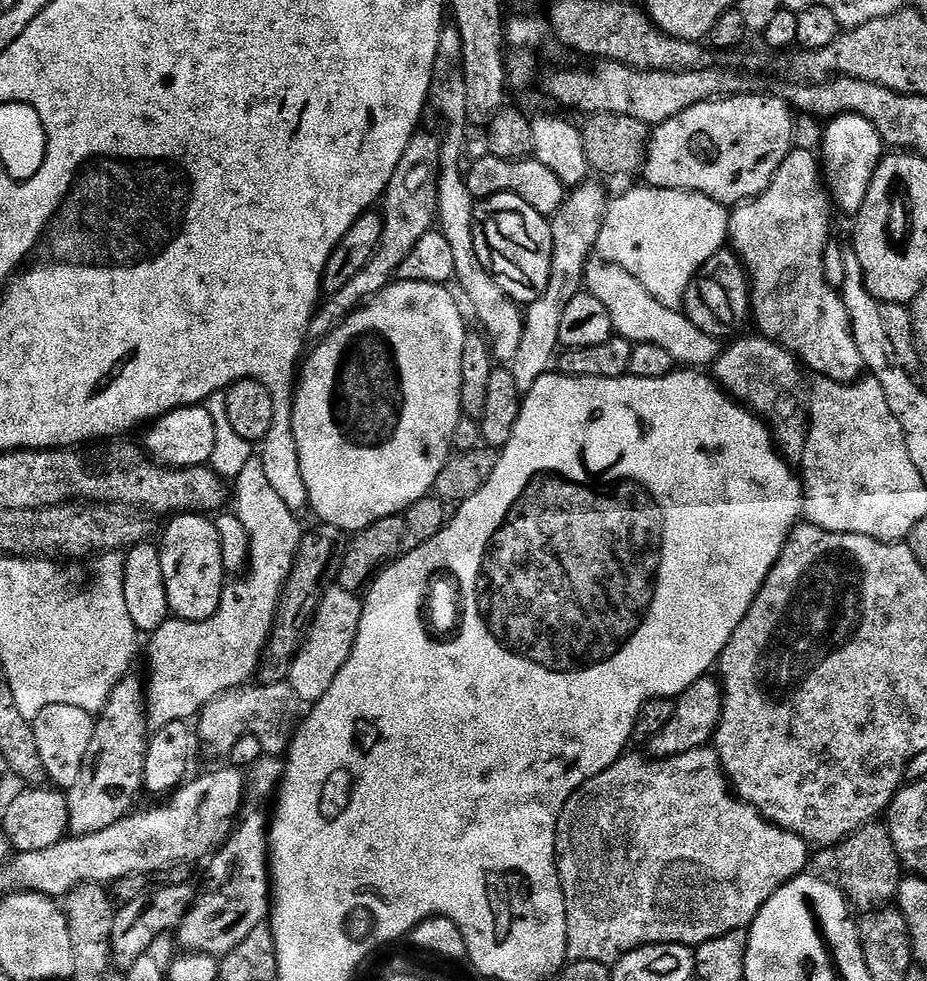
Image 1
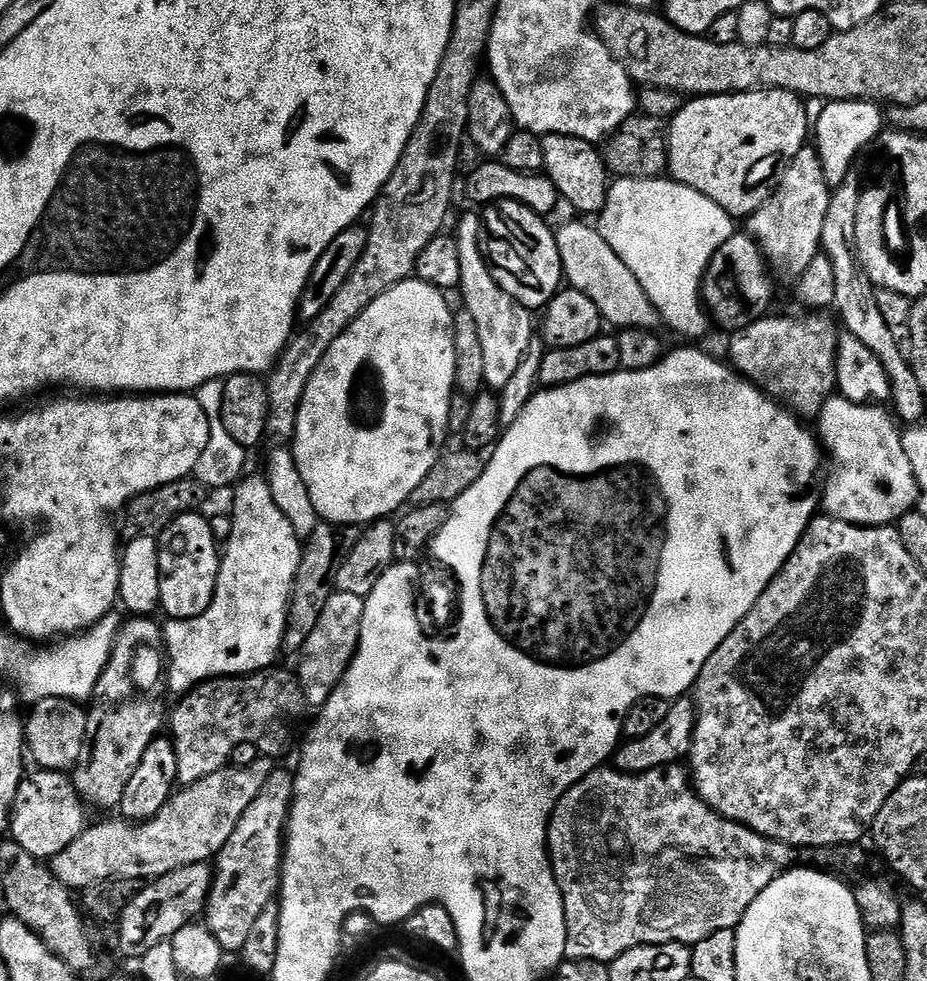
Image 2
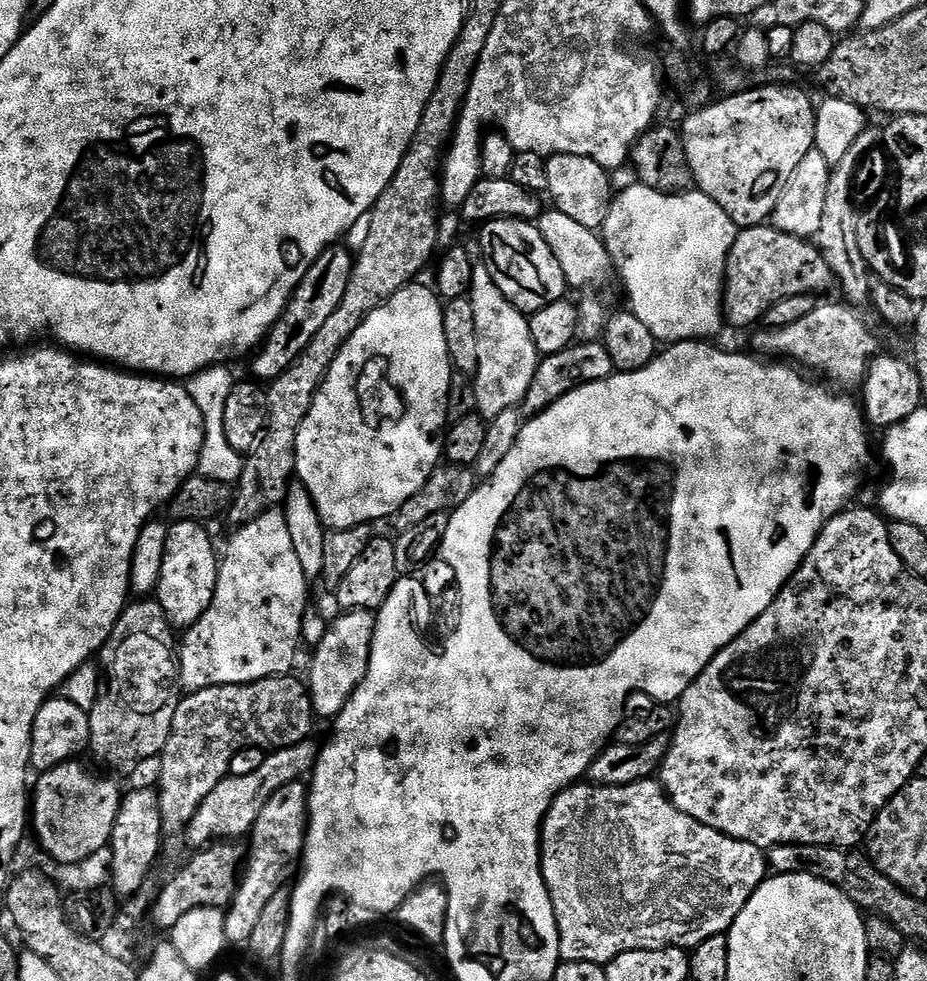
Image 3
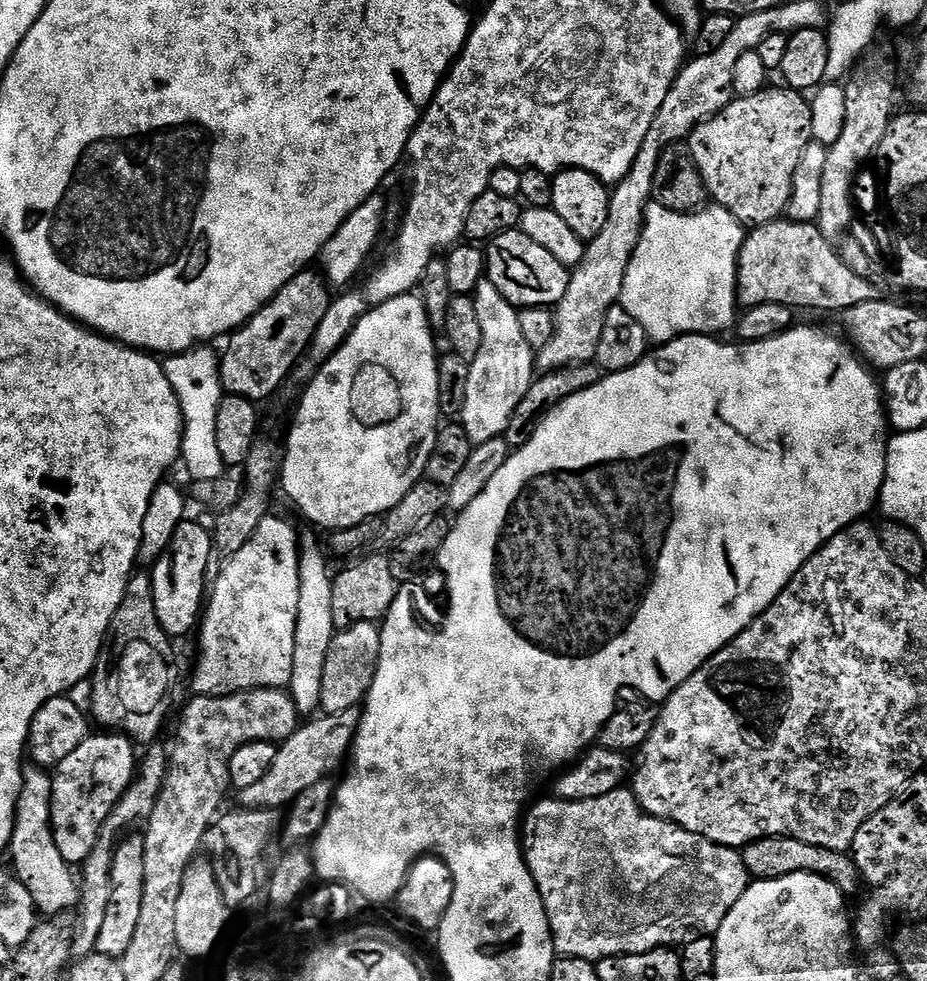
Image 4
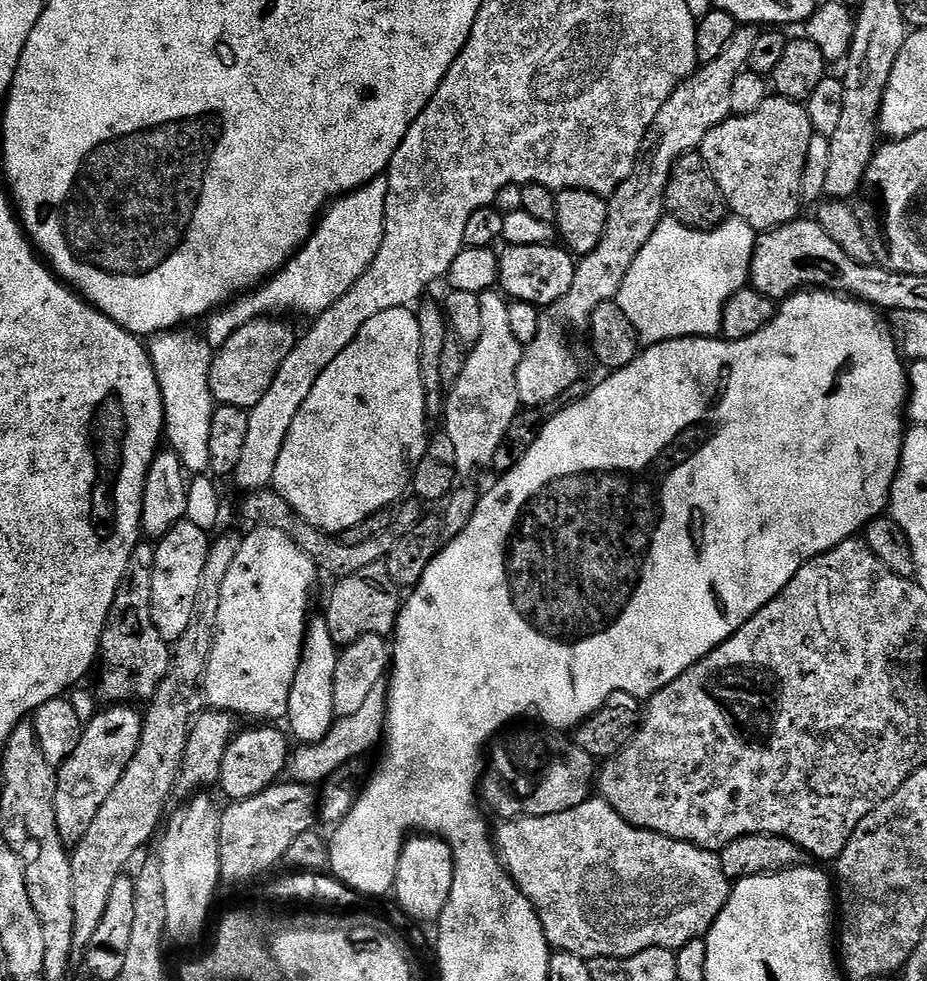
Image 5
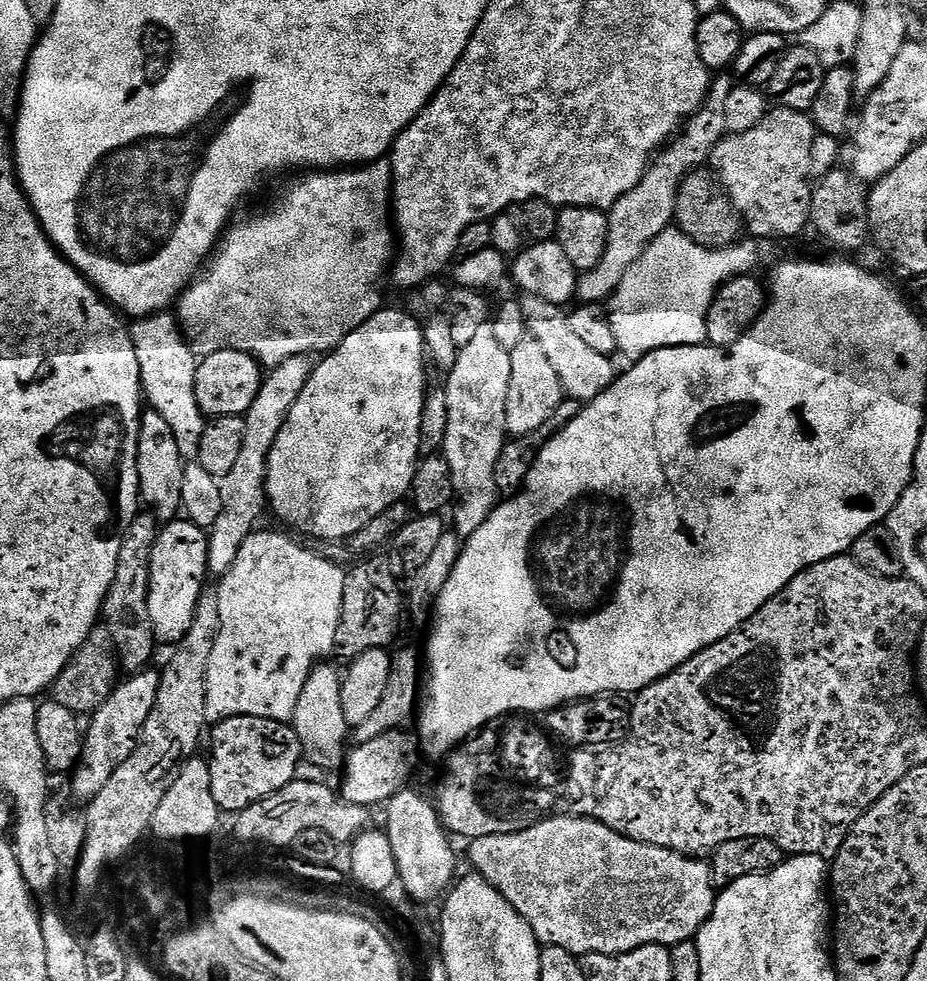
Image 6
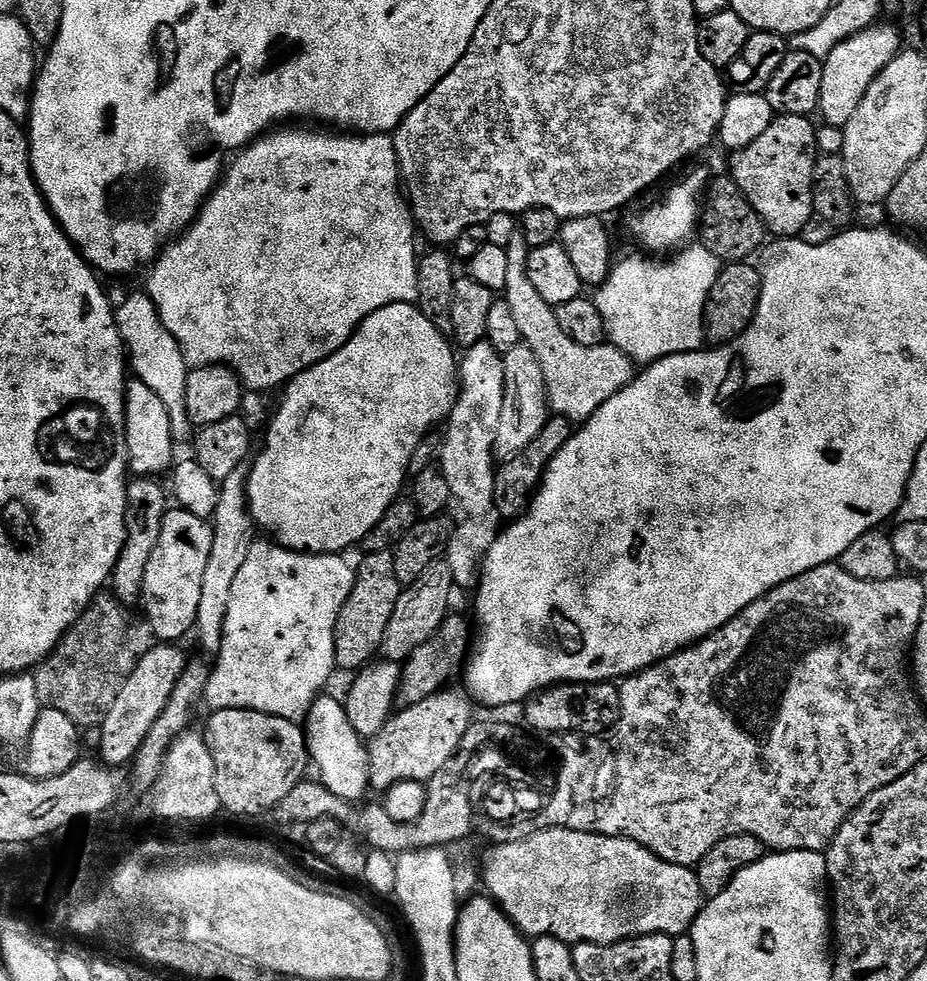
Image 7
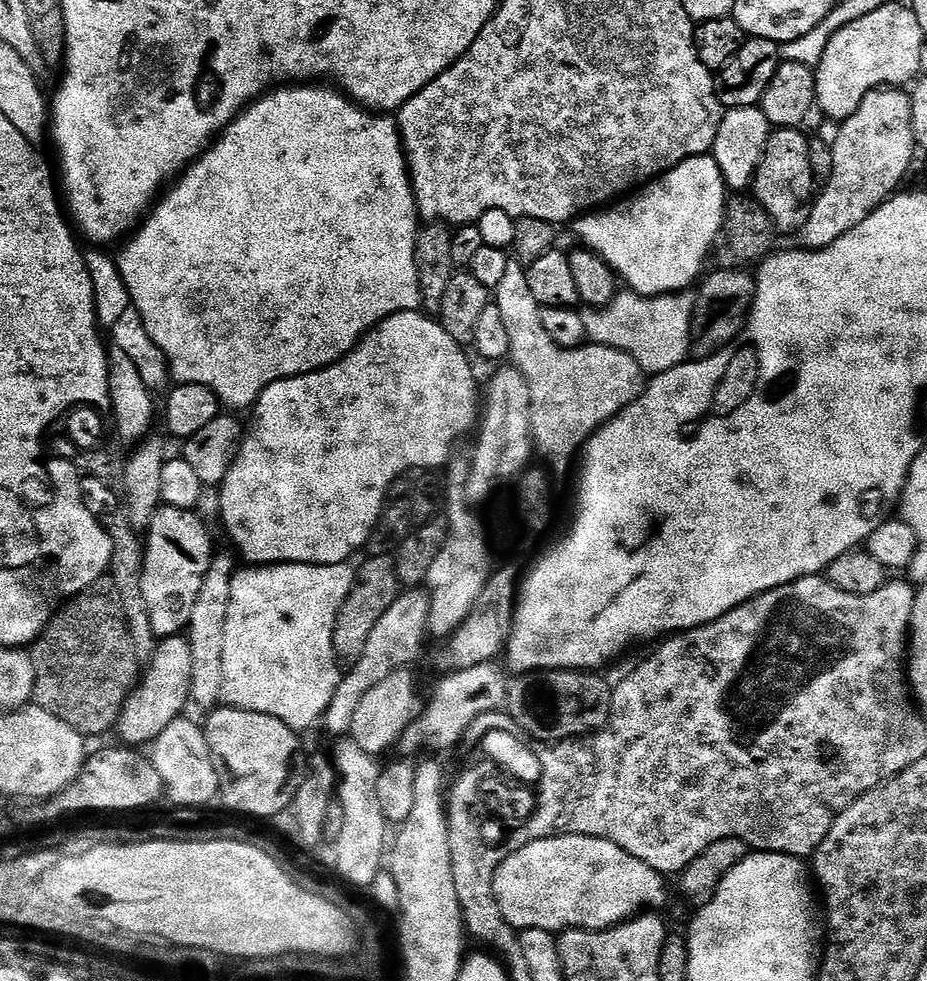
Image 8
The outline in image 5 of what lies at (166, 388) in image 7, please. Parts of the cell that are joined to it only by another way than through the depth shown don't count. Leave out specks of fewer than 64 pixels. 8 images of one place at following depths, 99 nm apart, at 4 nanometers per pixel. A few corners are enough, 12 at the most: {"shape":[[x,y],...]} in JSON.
{"shape":[[188,330],[147,349],[167,447],[209,471],[214,349]]}

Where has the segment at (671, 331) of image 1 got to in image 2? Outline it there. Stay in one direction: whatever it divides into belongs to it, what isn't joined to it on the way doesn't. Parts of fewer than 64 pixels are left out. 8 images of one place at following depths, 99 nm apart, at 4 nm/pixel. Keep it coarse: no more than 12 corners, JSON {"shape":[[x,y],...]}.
{"shape":[[593,225],[555,229],[564,280],[605,325],[661,323],[646,290]]}

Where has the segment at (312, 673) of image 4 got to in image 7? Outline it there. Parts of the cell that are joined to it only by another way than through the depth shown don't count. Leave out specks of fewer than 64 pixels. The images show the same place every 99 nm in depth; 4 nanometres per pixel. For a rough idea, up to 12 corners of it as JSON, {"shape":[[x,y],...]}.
{"shape":[[317,697],[304,720],[319,783],[359,803],[371,756],[343,701]]}

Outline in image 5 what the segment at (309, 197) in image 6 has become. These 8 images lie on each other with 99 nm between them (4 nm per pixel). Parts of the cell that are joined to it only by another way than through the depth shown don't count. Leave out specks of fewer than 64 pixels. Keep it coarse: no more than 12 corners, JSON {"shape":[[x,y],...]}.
{"shape":[[388,181],[331,201],[271,278],[207,317],[218,349],[257,318],[315,318],[366,274]]}

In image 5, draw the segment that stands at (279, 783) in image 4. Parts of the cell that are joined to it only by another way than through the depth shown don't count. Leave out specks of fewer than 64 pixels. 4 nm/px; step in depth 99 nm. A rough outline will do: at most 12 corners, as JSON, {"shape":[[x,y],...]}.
{"shape":[[387,679],[358,714],[289,755],[287,779],[323,785],[384,739]]}

